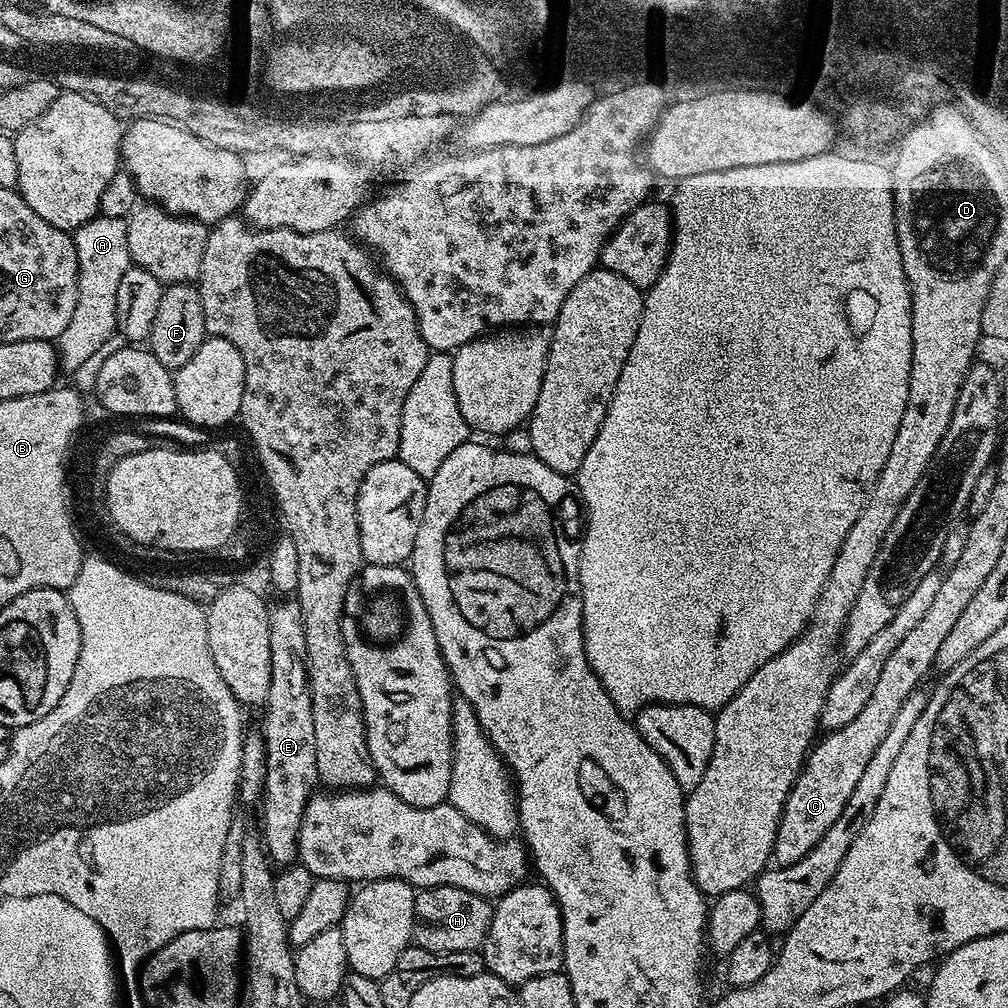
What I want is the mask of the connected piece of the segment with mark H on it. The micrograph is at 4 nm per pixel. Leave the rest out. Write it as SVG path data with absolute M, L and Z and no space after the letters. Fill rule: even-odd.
M458 886L419 889L414 902L414 926L412 927L415 947L438 954L481 951L486 934L490 930L493 907L491 899L470 894L470 890L462 890Z

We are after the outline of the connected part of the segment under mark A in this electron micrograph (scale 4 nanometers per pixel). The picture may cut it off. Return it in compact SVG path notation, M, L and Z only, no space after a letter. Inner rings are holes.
M97 215L81 228L75 229L72 241L78 250L78 306L74 306L74 318L58 341L58 364L65 373L78 370L97 350L102 350L108 340L117 335L116 307L118 285L122 274L133 267L130 250L126 246L127 219L119 220Z

